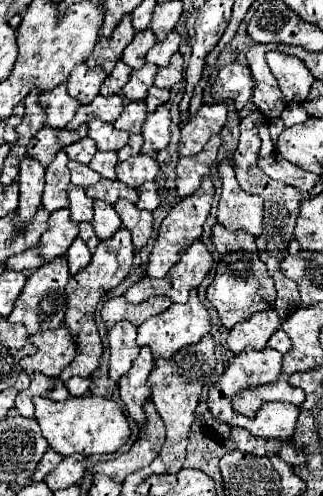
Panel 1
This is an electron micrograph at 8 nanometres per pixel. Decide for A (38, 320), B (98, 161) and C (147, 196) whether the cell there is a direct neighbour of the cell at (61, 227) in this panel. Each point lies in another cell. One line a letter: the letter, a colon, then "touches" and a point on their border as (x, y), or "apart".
A: touches (54, 259)
B: apart
C: apart

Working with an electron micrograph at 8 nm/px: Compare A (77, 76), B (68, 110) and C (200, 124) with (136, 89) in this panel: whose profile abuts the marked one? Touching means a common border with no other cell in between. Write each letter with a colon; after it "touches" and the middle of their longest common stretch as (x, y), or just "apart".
A: apart
B: apart
C: apart

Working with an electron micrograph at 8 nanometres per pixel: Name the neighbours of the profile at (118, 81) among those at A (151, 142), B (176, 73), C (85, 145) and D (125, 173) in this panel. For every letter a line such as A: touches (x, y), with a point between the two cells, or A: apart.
A: apart
B: apart
C: apart
D: apart

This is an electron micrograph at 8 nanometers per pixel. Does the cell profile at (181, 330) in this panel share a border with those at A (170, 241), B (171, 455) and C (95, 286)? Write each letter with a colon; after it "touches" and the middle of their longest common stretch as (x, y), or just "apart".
A: apart
B: touches (180, 350)
C: apart

